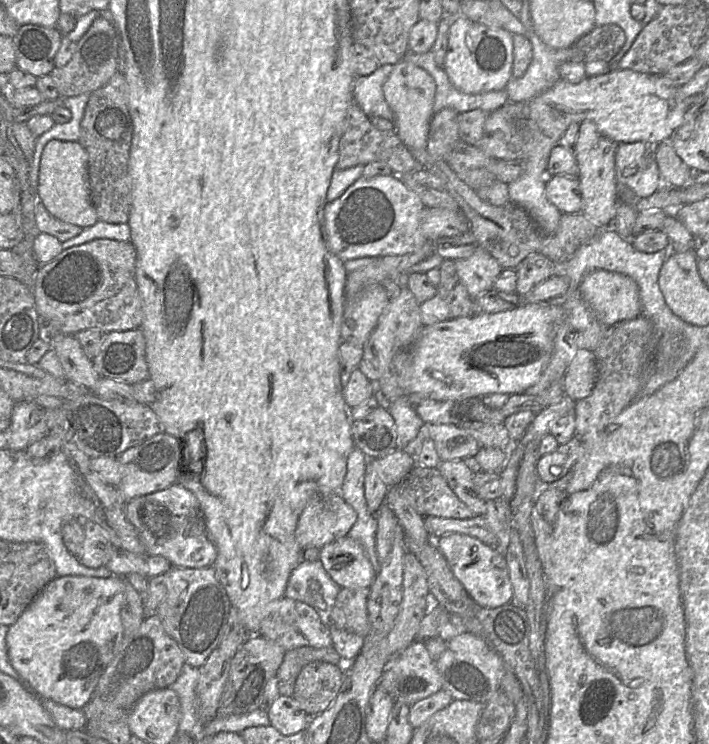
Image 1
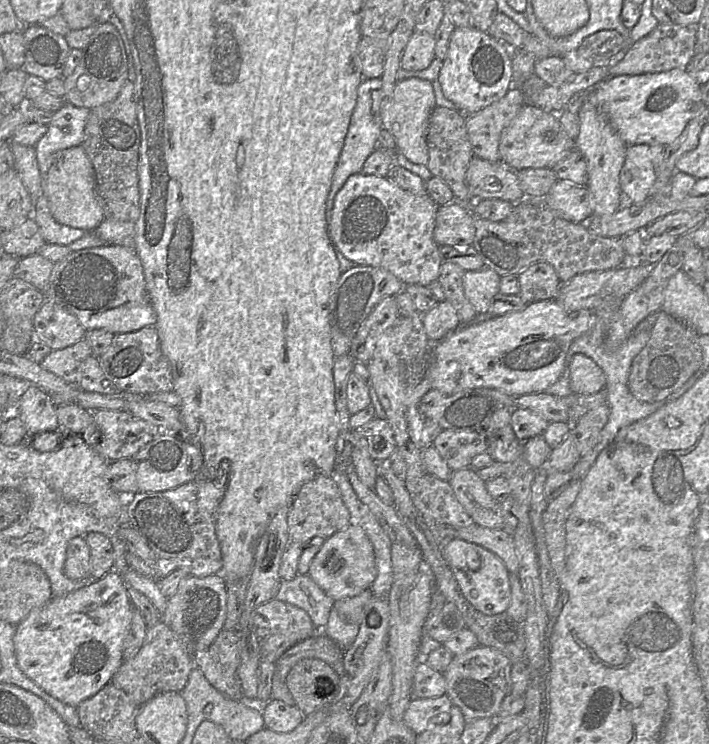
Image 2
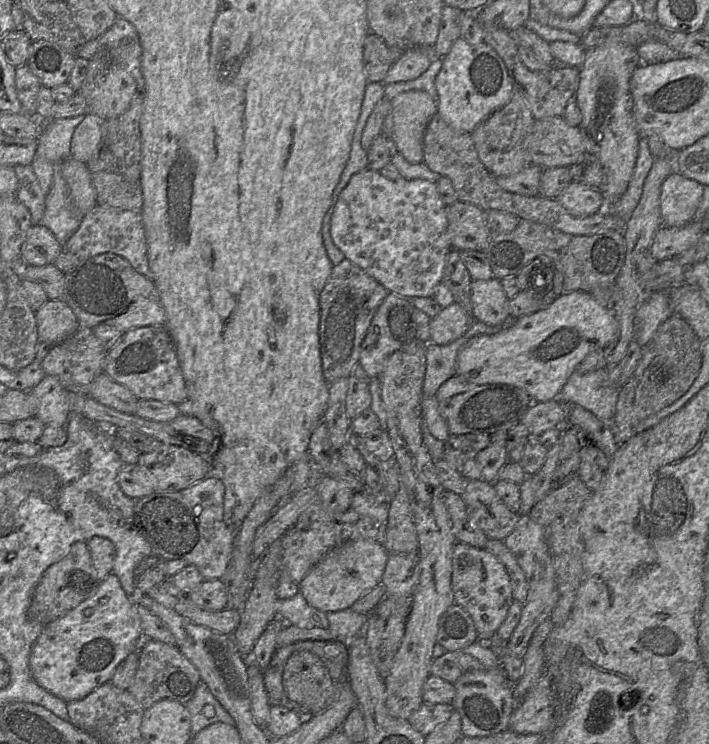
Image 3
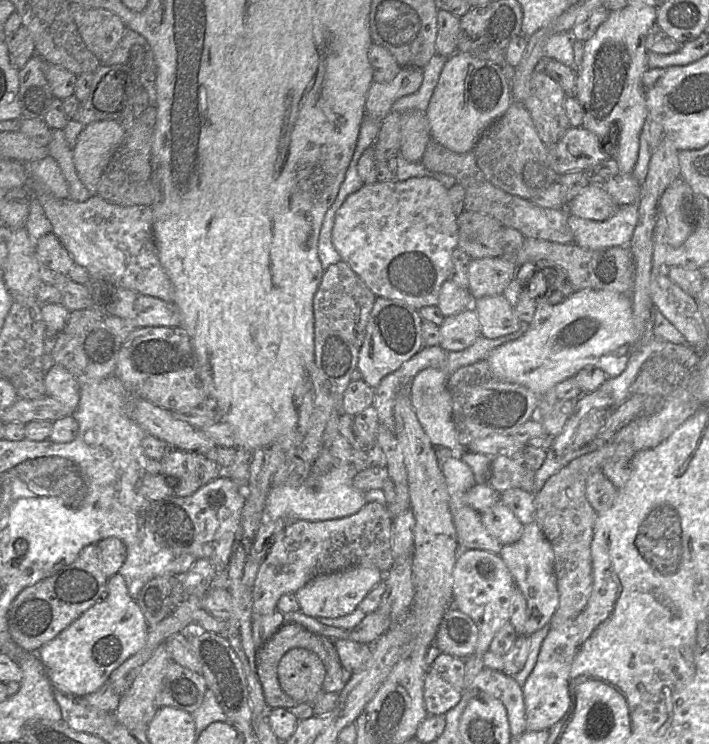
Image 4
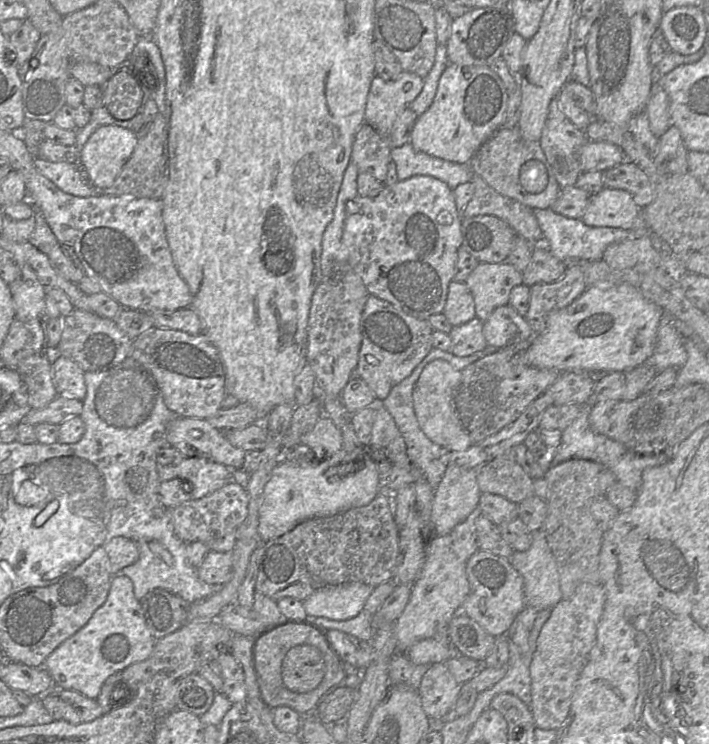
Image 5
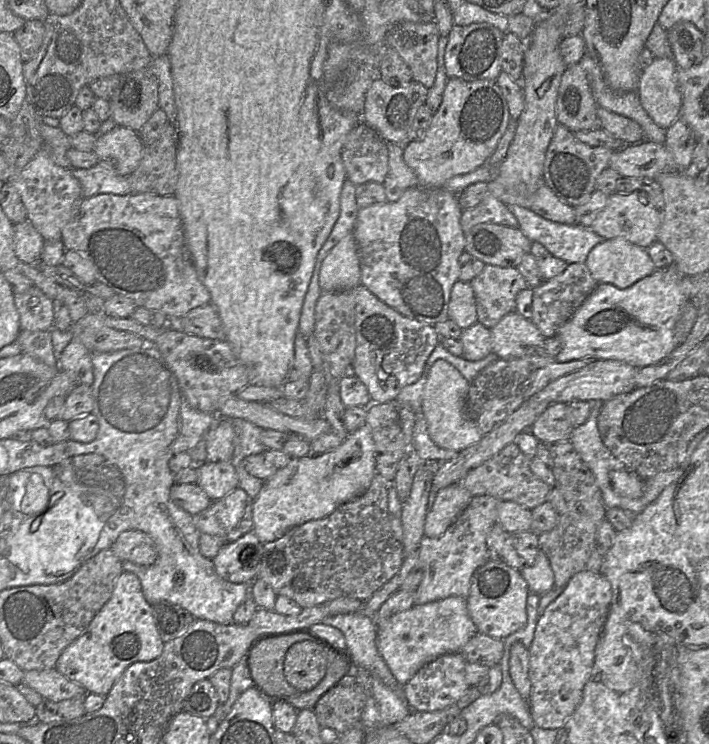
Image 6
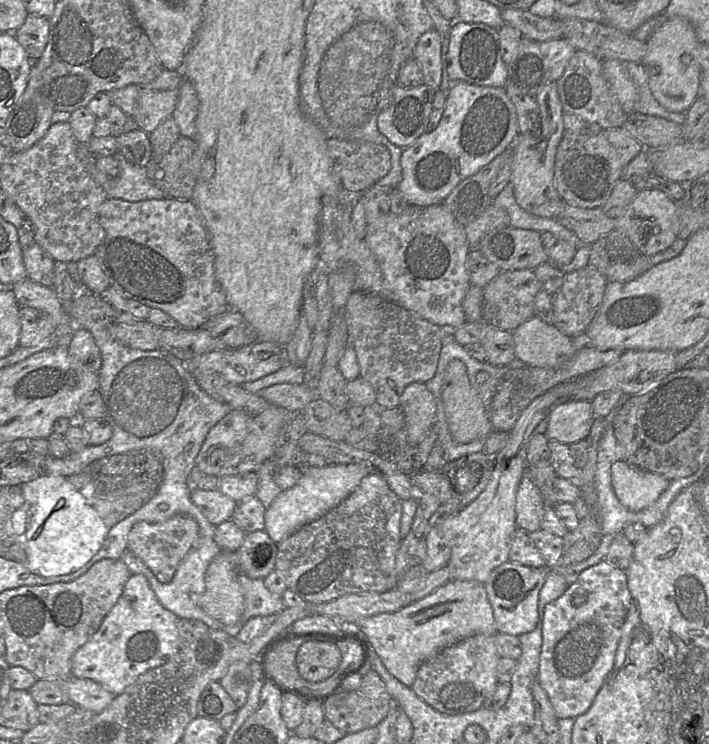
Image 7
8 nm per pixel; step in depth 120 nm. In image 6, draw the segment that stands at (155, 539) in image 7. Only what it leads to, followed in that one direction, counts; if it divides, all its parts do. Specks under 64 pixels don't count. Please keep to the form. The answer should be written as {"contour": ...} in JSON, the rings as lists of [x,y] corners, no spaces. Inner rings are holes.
{"contour":[[[143,531],[122,532],[111,545],[110,550],[122,561],[142,566],[152,565],[157,558],[157,548],[153,539]]]}

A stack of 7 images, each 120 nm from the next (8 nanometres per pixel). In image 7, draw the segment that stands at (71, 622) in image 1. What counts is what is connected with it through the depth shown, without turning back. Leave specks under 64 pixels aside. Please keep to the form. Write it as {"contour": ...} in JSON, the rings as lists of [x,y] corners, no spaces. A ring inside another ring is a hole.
{"contour":[[[132,574],[123,592],[102,621],[99,629],[81,646],[71,660],[71,675],[99,683],[114,696],[122,694],[129,686],[150,669],[162,666],[179,650],[178,617],[159,602],[148,580],[142,574]]]}

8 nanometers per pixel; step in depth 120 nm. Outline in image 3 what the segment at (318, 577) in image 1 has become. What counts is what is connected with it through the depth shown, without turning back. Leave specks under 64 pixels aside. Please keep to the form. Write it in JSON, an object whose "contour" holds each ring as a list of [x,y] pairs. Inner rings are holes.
{"contour":[[[300,591],[290,599],[277,598],[275,610],[278,617],[298,628],[330,628],[327,613],[310,606]]]}

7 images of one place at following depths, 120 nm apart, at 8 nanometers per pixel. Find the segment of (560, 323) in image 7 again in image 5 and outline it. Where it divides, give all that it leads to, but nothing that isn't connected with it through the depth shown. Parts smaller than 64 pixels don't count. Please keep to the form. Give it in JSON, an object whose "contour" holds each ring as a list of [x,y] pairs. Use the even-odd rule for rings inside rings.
{"contour":[[[569,266],[561,279],[530,288],[529,309],[525,314],[535,334],[543,332],[550,312],[571,304],[588,288],[581,269]]]}

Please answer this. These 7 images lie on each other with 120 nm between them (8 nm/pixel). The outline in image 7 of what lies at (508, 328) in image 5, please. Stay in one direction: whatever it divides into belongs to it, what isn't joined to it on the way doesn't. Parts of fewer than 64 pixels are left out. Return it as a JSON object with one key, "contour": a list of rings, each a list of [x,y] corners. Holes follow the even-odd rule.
{"contour":[[[534,315],[512,331],[515,356],[532,367],[555,367],[574,355],[569,336]]]}

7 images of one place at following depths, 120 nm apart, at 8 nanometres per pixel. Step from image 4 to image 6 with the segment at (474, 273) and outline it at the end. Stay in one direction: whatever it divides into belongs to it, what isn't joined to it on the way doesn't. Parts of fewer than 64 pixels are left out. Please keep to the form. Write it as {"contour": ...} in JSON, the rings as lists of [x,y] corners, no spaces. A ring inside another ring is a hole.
{"contour":[[[486,264],[482,272],[470,283],[476,297],[478,322],[490,329],[506,314],[516,310],[517,294],[521,290],[529,288],[527,280],[518,267],[501,267],[491,264]]]}

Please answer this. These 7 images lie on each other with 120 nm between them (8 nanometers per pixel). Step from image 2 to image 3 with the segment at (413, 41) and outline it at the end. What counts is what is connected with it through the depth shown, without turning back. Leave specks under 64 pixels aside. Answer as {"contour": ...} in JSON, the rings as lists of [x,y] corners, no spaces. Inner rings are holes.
{"contour":[[[413,47],[404,50],[389,69],[383,84],[416,79],[427,70],[432,59],[431,48]]]}

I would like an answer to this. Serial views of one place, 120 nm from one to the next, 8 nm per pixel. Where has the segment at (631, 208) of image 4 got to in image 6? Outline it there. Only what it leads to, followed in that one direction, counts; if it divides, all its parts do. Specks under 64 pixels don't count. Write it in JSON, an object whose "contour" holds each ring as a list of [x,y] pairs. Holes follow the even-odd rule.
{"contour":[[[512,205],[509,209],[527,238],[540,242],[568,264],[585,262],[591,250],[605,240],[591,227],[554,222],[523,206]]]}

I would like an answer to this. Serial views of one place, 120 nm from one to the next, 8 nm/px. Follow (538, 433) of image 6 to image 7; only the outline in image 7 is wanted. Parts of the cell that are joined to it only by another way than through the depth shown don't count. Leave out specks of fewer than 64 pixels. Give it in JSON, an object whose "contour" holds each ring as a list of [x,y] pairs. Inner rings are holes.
{"contour":[[[564,400],[548,414],[545,435],[548,440],[571,445],[588,437],[595,417],[590,401]]]}

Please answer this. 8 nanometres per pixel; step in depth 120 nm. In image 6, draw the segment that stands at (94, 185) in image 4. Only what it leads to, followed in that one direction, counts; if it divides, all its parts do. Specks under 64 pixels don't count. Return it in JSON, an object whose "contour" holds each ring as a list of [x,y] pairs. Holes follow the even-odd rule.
{"contour":[[[116,126],[108,133],[98,136],[94,150],[100,160],[112,160],[117,172],[127,177],[139,166],[144,144],[138,132]]]}

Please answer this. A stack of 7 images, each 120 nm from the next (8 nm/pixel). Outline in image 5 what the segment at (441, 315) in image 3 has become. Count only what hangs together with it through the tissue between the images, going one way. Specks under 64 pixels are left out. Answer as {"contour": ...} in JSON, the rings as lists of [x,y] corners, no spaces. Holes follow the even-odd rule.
{"contour":[[[477,316],[470,321],[453,326],[448,335],[451,338],[451,353],[459,357],[473,355],[486,348],[483,322]]]}

